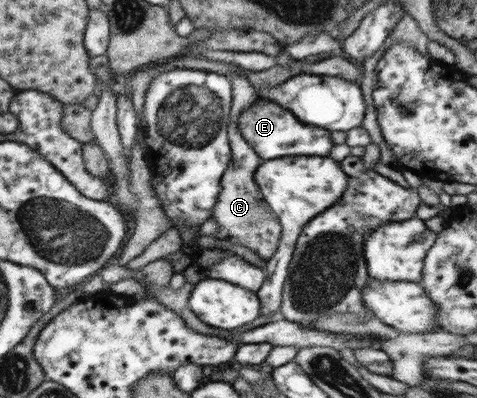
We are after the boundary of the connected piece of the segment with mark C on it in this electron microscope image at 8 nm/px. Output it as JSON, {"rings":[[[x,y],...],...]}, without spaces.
{"rings":[[[235,116],[229,123],[228,139],[232,151],[232,161],[222,176],[222,191],[218,194],[218,200],[216,200],[214,212],[212,212],[212,218],[218,223],[218,235],[215,237],[218,239],[234,237],[236,243],[248,247],[260,259],[268,261],[280,245],[282,225],[278,220],[278,216],[272,212],[270,206],[263,200],[259,187],[253,178],[254,172],[261,164],[262,159],[254,151],[254,148],[250,147],[248,141],[242,137]]]}

